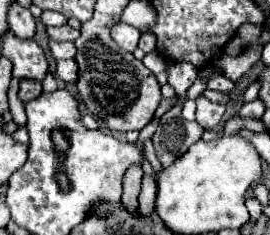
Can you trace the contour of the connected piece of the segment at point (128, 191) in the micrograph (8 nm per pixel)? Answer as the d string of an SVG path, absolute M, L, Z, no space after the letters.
M131 166L131 170L127 170L127 176L123 180L123 198L121 200L129 212L137 210L137 196L139 196L139 188L141 188L141 178L143 178L141 166Z

